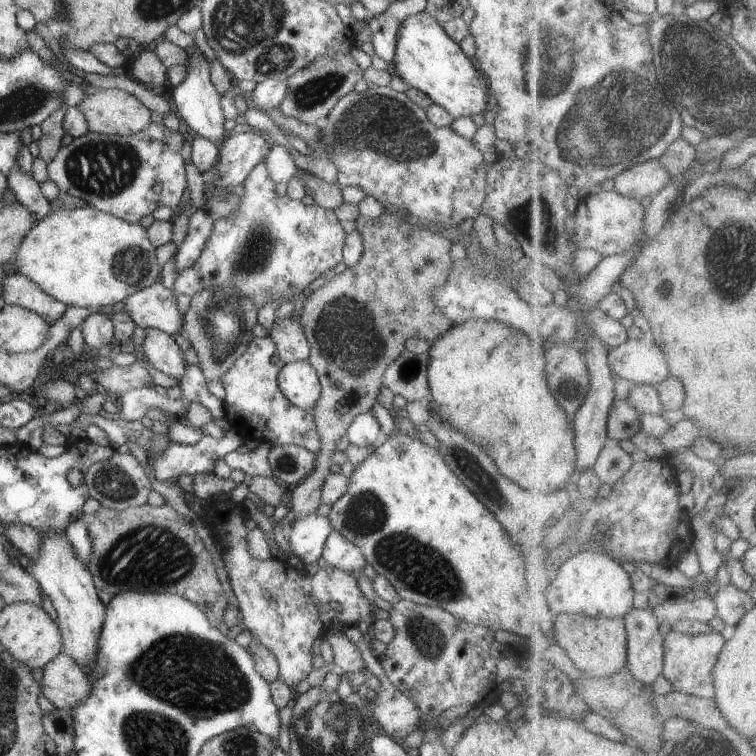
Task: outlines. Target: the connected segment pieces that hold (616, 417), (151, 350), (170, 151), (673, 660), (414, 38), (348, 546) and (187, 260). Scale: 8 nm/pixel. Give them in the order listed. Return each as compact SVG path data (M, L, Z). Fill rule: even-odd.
M626 398L615 403L611 412L609 424L609 436L617 442L632 440L642 427L640 426L642 415L637 408Z
M148 327L141 345L143 359L158 371L181 380L186 370L184 352L167 332Z
M153 121L143 131L128 136L106 136L88 131L75 138L68 146L60 147L58 154L47 164L48 176L60 191L82 199L87 205L123 218L129 223L139 223L142 216L152 214L161 206L169 206L178 211L187 187L184 158L180 153L185 140L189 141L187 131L172 132L164 123Z
M671 630L665 637L666 645L666 675L675 686L676 691L682 691L707 699L715 698L715 666L719 662L719 656L727 645L726 636L714 631L710 634L699 635L684 634Z
M425 10L401 22L392 64L394 72L411 88L421 90L453 118L470 117L492 107L488 83L460 45L445 33L443 25Z
M336 530L326 539L321 556L328 565L351 574L356 580L363 574L362 570L367 564L361 550Z
M198 209L189 218L187 235L179 244L173 256L175 260L175 276L183 269L194 264L197 258L200 258L205 242L209 240L209 234L212 232L214 221L214 215L206 209Z

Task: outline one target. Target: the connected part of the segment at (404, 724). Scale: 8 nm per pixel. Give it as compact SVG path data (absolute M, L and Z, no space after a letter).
M371 649L363 651L361 655L367 669L381 682L380 693L369 696L373 704L374 721L378 721L386 734L402 742L404 738L419 730L421 712L410 698L388 680L385 670Z

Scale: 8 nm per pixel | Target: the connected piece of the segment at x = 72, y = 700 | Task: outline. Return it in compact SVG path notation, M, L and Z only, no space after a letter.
M64 651L43 666L40 684L42 696L56 709L68 710L83 701L91 687L83 668Z

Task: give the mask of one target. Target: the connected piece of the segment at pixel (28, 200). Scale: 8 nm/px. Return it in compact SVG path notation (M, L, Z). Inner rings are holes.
M16 166L11 170L7 183L19 203L35 216L35 224L51 212L49 200L42 194L39 182L30 173L22 173Z

